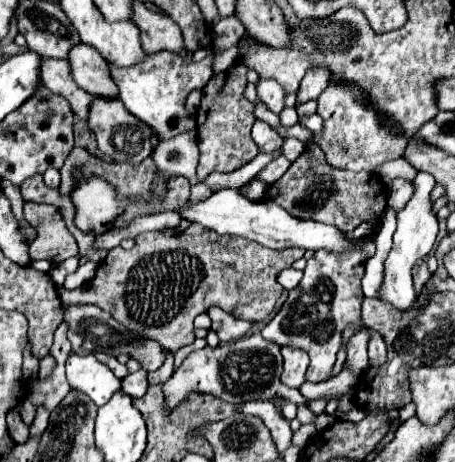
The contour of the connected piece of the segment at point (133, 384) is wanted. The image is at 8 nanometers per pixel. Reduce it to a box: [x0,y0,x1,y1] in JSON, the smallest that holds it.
[121,369,149,398]

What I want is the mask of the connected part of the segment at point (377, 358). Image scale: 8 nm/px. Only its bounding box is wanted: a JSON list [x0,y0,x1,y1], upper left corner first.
[368,330,386,366]

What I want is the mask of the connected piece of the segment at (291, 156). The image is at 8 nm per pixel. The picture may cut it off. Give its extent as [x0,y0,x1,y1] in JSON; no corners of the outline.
[282,138,305,162]

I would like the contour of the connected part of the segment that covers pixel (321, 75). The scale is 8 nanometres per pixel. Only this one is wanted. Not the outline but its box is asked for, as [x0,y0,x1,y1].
[296,68,328,106]

